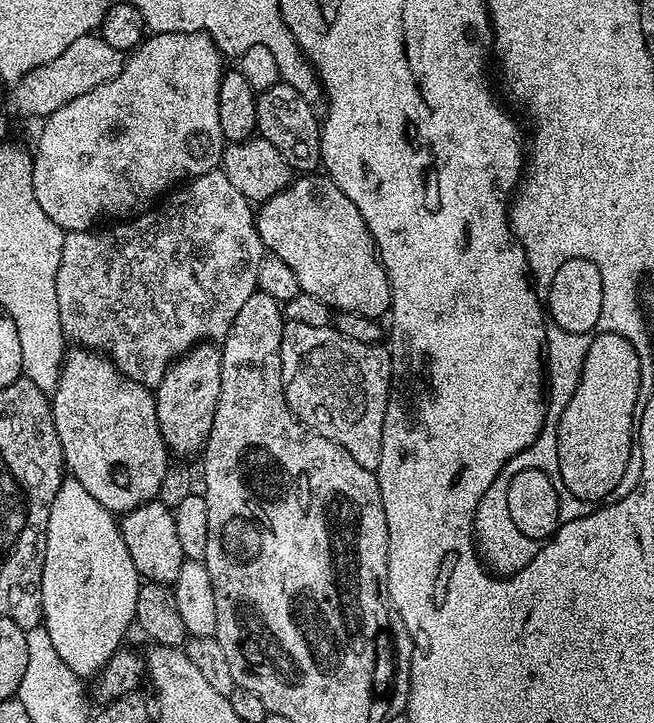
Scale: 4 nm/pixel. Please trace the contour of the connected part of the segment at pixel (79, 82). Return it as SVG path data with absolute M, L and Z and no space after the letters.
M89 34L70 42L66 50L58 58L38 65L30 70L21 80L11 85L10 108L20 116L40 116L47 118L54 110L62 110L66 102L74 102L74 98L82 98L94 86L102 86L102 82L110 82L124 68L125 53L114 50L114 46L102 39L98 34Z

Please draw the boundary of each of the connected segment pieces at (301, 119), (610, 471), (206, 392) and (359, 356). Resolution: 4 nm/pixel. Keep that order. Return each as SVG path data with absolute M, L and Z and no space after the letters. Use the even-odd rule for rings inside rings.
M283 82L270 86L270 90L259 93L256 98L256 132L297 173L312 174L321 167L320 162L320 126L321 121L316 120L313 105L294 86Z
M600 338L588 358L582 386L560 430L560 462L568 486L582 498L605 501L623 480L634 456L638 366L630 348L614 338Z
M216 342L194 345L169 366L160 383L155 385L158 426L173 457L203 453L210 426L214 426L214 410L218 406L218 394L221 390L222 348Z
M287 321L282 330L282 382L288 408L307 428L319 436L342 446L366 470L376 471L382 458L382 430L388 409L388 394L392 391L392 357L380 344L354 342L335 328L308 326L303 322Z

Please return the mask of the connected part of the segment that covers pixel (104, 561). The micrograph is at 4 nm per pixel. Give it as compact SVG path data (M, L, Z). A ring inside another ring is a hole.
M65 478L60 481L60 489L53 500L49 514L48 537L42 566L42 625L49 631L54 648L61 654L68 652L120 651L125 643L124 635L128 627L133 627L136 619L136 603L142 578L126 550L126 542L120 533L117 517L107 512L95 498L87 492L82 482Z

